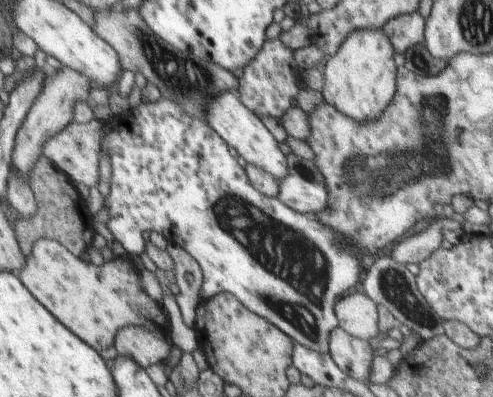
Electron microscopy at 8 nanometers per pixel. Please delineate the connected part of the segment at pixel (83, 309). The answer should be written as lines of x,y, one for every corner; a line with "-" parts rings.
39,239
33,247
32,253
26,257
25,266
19,270
19,276
27,288
50,310
56,319
67,325
79,338
89,343
95,350
113,347
119,330
130,327
145,327
152,333
162,333
167,336
167,311
161,308
157,300
153,300
145,288
138,266
127,257
114,257
113,260
105,261
101,266
95,266
90,262
84,262
73,254
62,242
55,239

